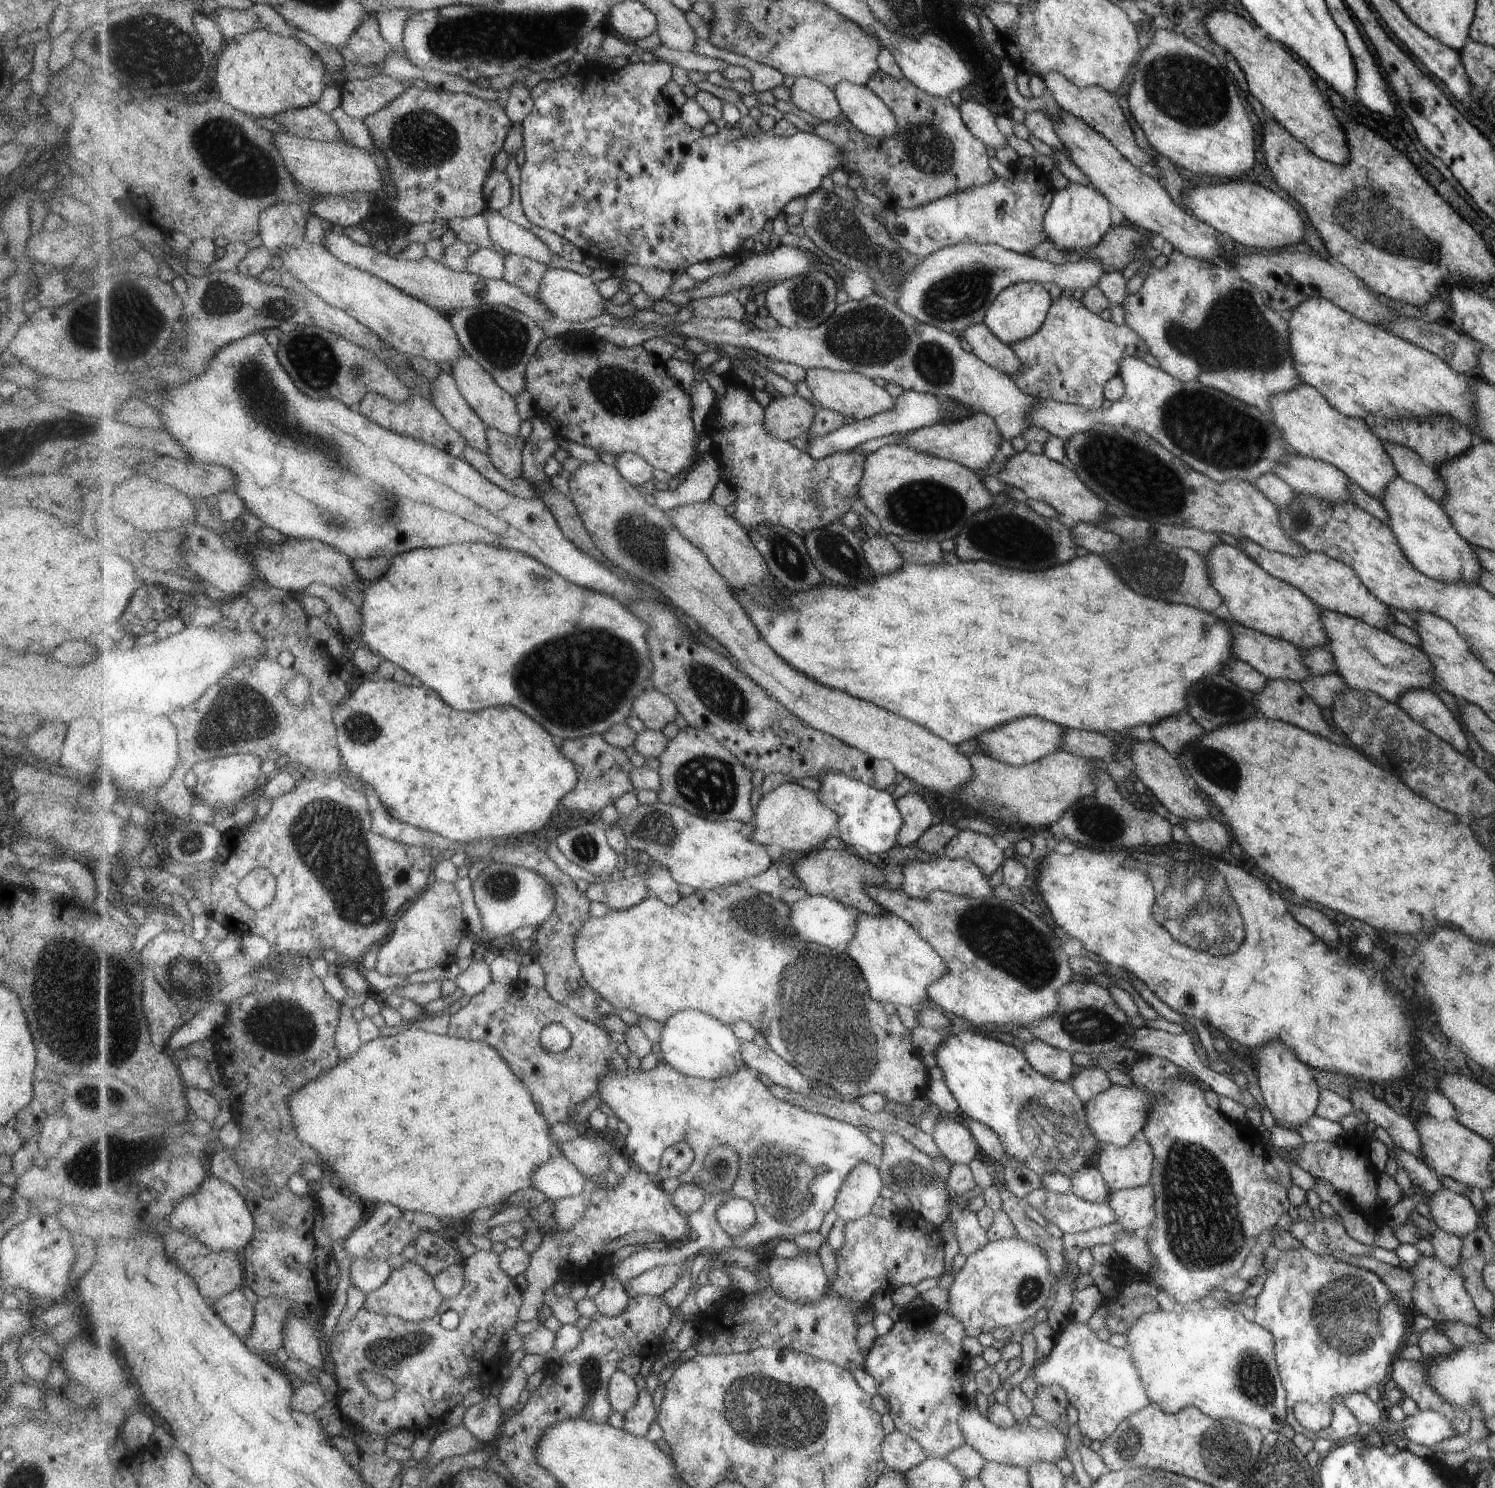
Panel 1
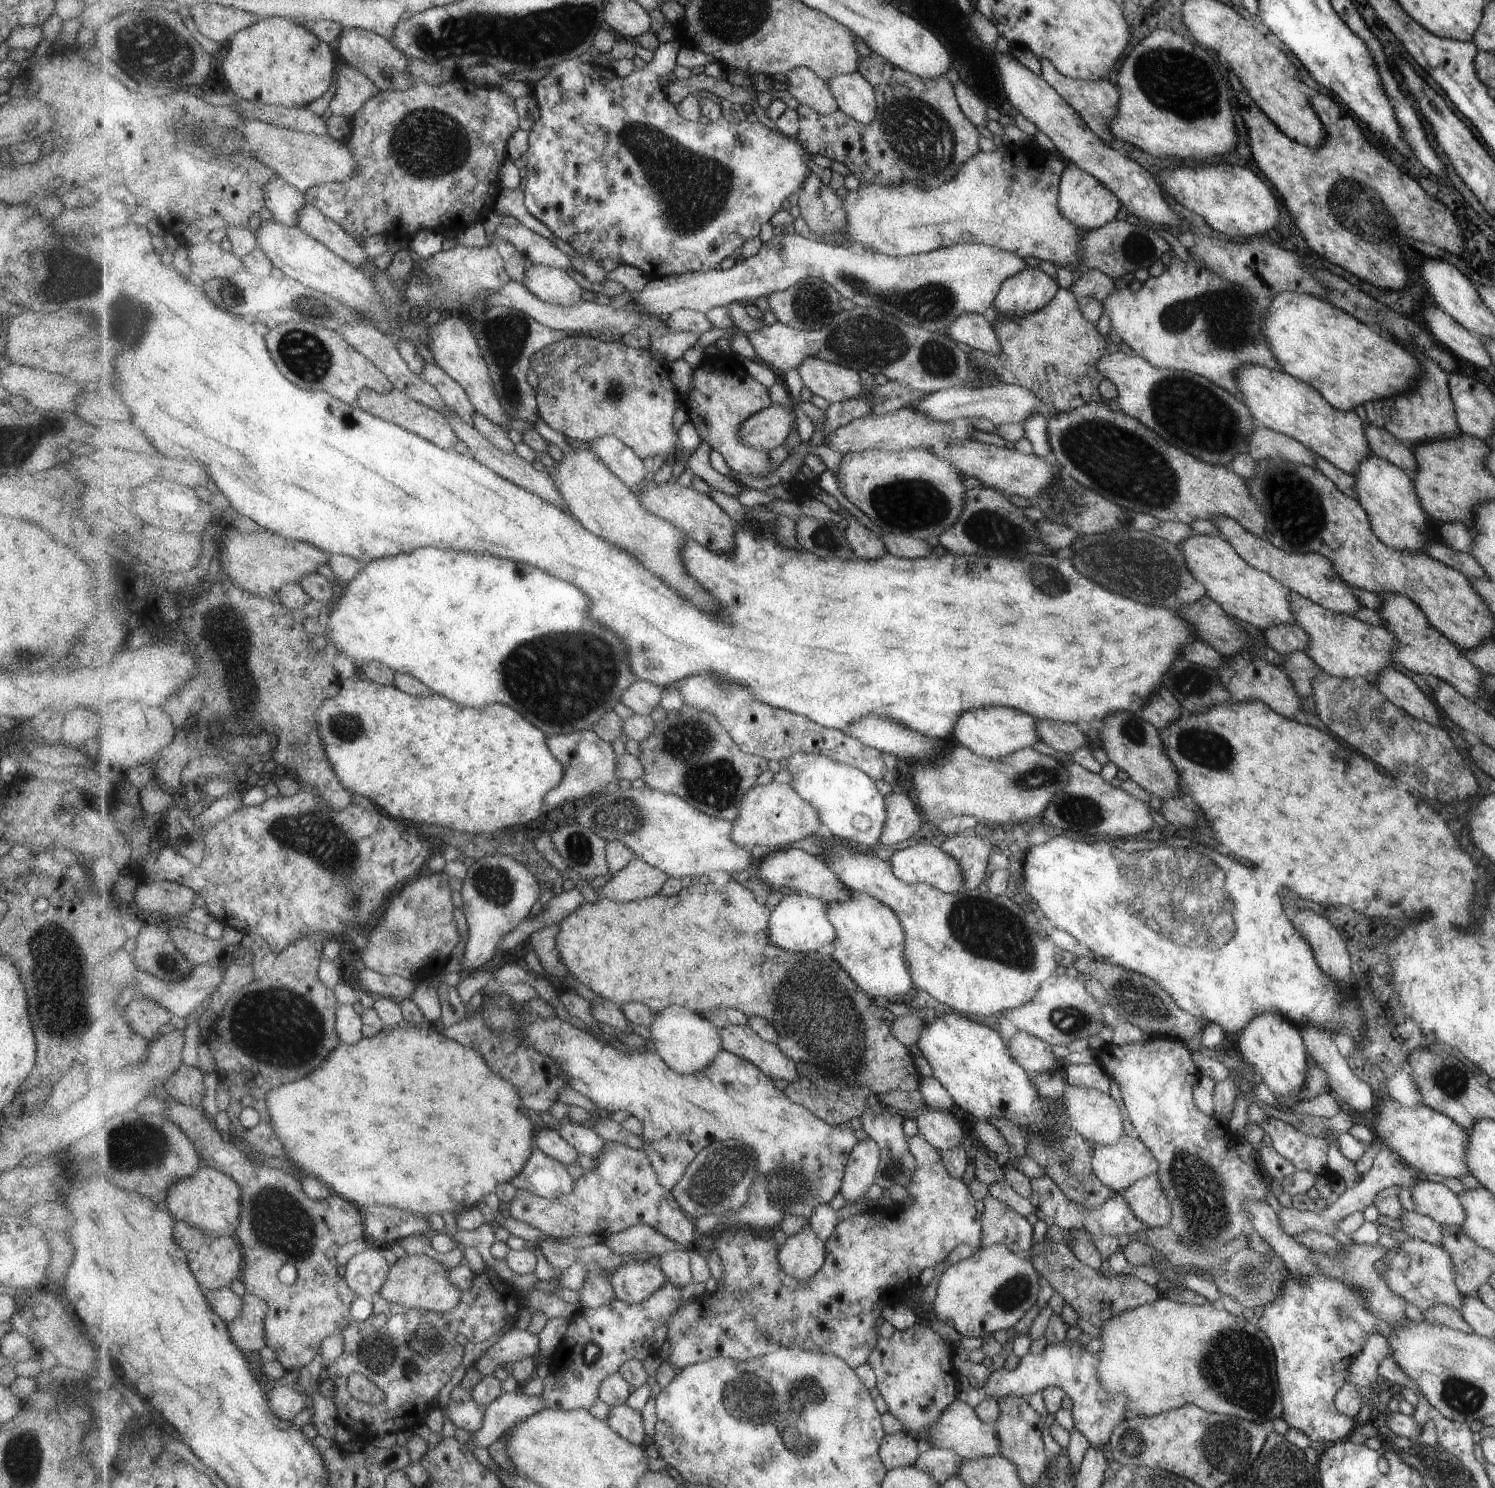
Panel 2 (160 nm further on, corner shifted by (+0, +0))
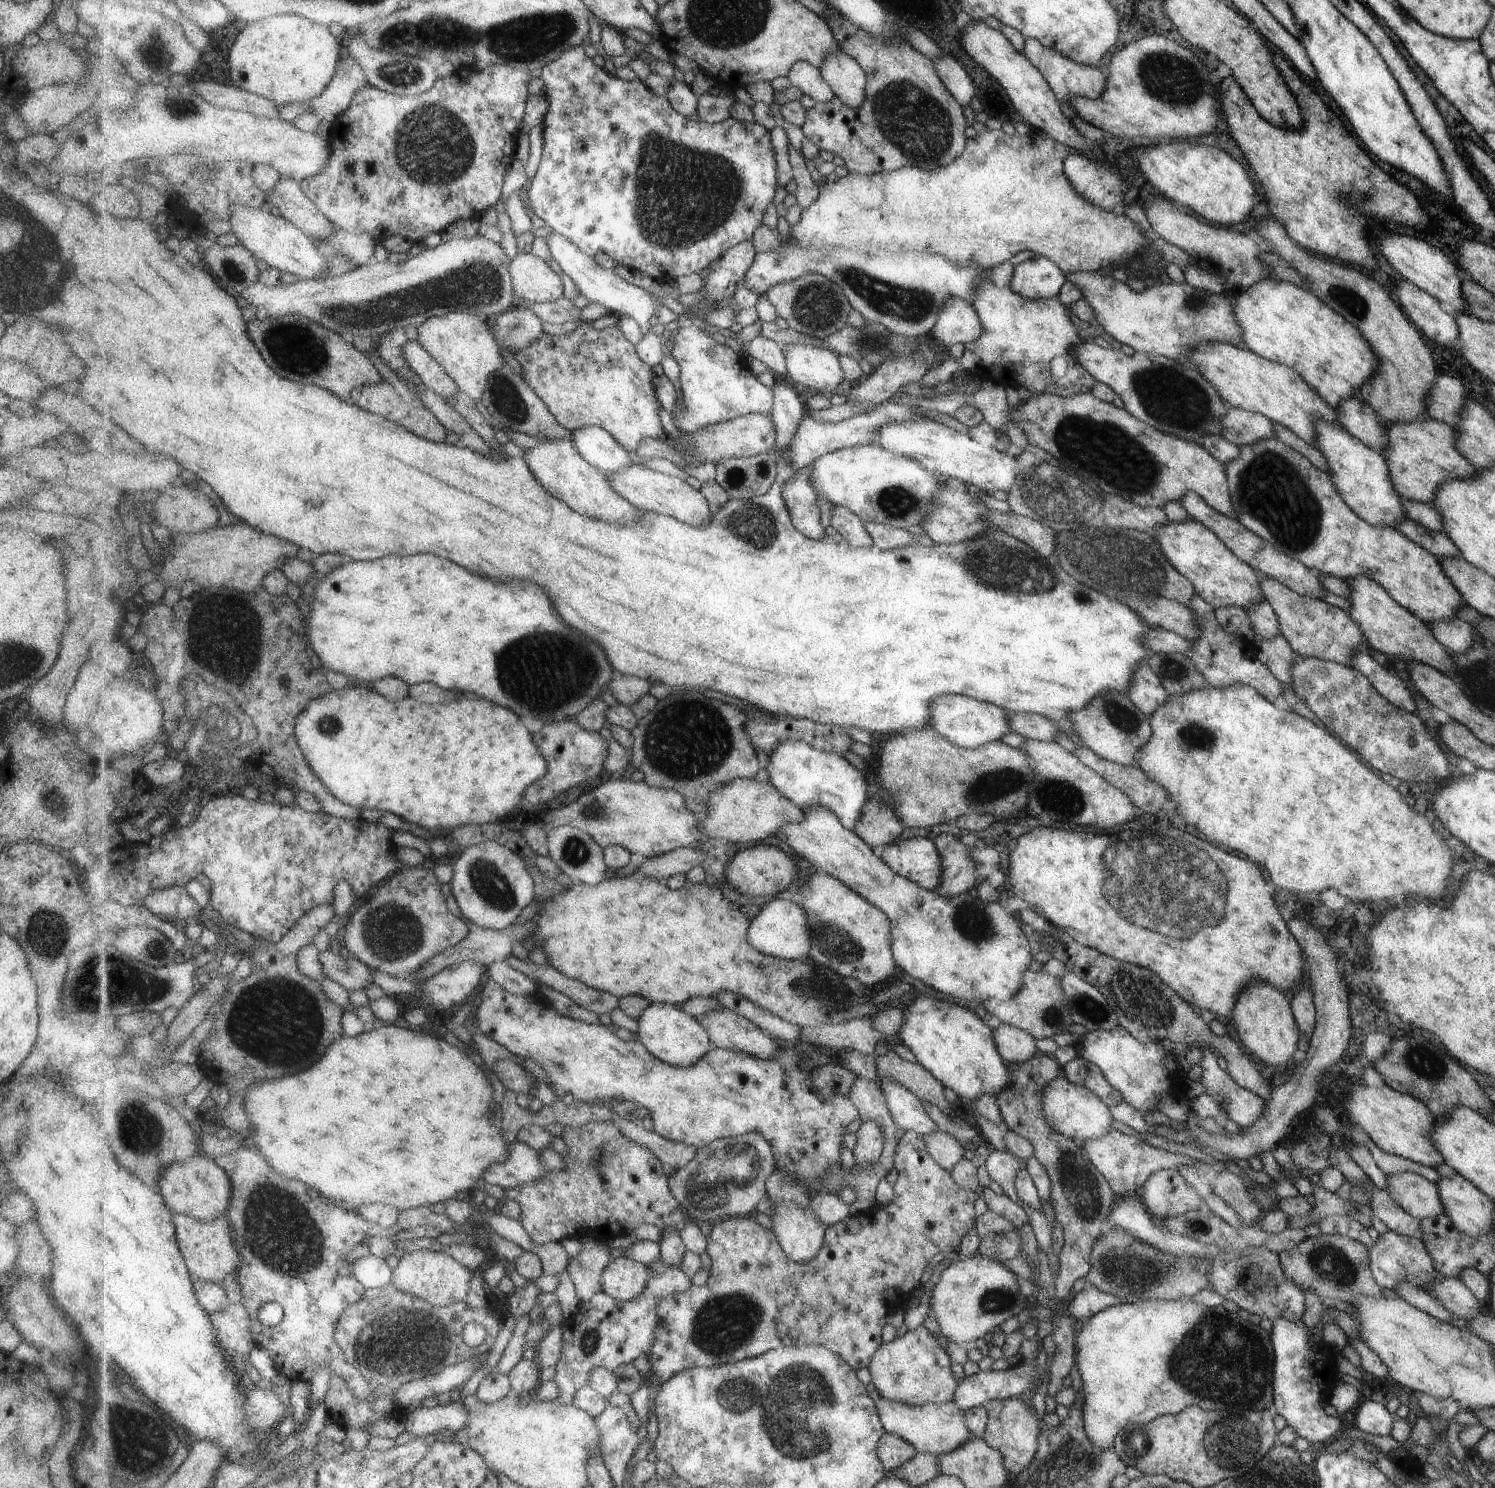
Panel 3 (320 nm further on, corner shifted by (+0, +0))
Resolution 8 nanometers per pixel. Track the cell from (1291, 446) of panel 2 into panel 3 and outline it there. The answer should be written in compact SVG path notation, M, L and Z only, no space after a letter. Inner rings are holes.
M1228 406L1219 424L1221 424L1220 437L1237 447L1263 438L1278 438L1273 432L1273 423L1261 414L1253 414L1247 410Z

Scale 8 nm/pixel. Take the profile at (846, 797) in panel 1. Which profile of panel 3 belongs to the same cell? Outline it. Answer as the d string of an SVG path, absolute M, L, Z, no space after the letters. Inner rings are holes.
M787 740L769 755L769 781L799 807L827 808L847 829L856 830L871 796L870 782L843 755L814 748L807 742Z

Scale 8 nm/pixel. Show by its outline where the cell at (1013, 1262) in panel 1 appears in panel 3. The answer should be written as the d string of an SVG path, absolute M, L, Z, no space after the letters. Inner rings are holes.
M973 1256L951 1262L939 1274L929 1305L940 1334L949 1342L969 1347L978 1338L987 1338L1003 1320L1020 1317L1019 1310L1023 1308L1025 1298L1019 1294L1015 1274L1001 1262L985 1256Z

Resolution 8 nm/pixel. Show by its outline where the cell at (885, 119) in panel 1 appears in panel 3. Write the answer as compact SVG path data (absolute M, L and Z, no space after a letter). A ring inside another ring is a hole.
M843 49L831 51L820 68L833 92L848 107L859 108L866 99L867 71Z

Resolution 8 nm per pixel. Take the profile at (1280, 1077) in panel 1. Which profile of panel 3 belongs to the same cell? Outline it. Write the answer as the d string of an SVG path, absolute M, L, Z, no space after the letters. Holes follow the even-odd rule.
M1255 982L1250 984L1249 987L1243 988L1243 994L1239 996L1238 1002L1235 1004L1234 1014L1231 1017L1232 1023L1235 1026L1237 1036L1243 1047L1249 1055L1251 1055L1257 1062L1262 1065L1270 1066L1275 1071L1281 1069L1281 1066L1287 1065L1289 1060L1297 1057L1297 1041L1299 1038L1299 1032L1297 1026L1295 1026L1295 1020L1293 1020L1294 1014L1291 1014L1289 1010L1289 1000L1279 992L1277 988L1271 988L1267 986L1265 982Z

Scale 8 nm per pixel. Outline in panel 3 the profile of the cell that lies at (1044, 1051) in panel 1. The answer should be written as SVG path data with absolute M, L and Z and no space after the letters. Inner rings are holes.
M1004 1023L995 1028L995 1045L1006 1063L1025 1062L1038 1052L1035 1038L1022 1029Z

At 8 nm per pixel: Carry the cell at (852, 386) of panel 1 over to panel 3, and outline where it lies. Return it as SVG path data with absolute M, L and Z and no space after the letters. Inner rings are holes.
M791 343L785 346L788 376L799 388L831 396L845 378L839 355L825 347Z

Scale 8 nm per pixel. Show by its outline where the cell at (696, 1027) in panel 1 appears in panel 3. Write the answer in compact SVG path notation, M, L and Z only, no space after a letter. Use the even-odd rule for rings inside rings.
M651 1003L638 1020L639 1041L656 1058L677 1068L695 1066L703 1056L713 1049L710 1033L702 1022L689 1016L680 1007L669 1003Z

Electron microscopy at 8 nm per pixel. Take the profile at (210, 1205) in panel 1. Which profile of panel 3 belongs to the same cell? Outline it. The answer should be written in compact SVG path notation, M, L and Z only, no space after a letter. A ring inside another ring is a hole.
M201 1151L183 1163L171 1164L167 1170L163 1170L163 1176L157 1182L161 1184L161 1192L175 1214L185 1214L201 1221L211 1222L227 1216L233 1200L234 1185L227 1172L216 1164L213 1157Z

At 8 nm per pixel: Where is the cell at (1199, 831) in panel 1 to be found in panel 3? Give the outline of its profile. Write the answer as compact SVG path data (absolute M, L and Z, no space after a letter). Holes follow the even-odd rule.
M1076 746L1073 754L1086 768L1091 768L1103 780L1121 790L1134 804L1138 813L1157 812L1165 802L1165 790L1149 780L1147 774L1134 766L1123 766L1096 756L1085 746Z

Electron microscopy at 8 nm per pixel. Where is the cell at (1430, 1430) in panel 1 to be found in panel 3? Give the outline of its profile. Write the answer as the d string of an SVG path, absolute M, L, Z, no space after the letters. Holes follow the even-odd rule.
M1363 1400L1356 1406L1355 1429L1372 1434L1373 1436L1389 1436L1393 1428L1393 1413L1385 1405L1371 1400Z

